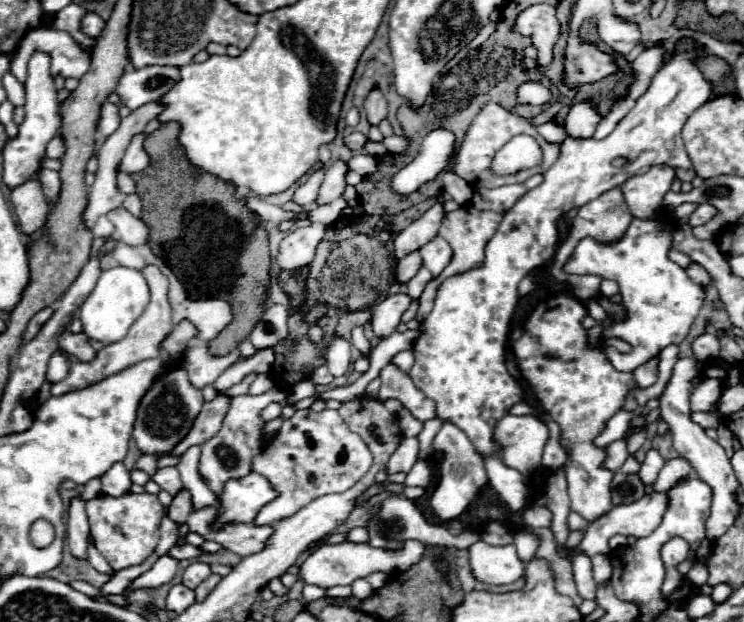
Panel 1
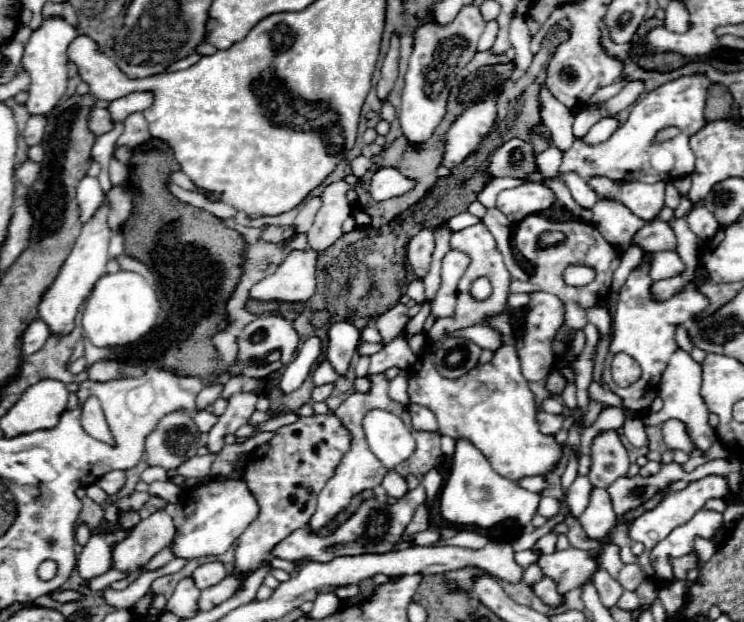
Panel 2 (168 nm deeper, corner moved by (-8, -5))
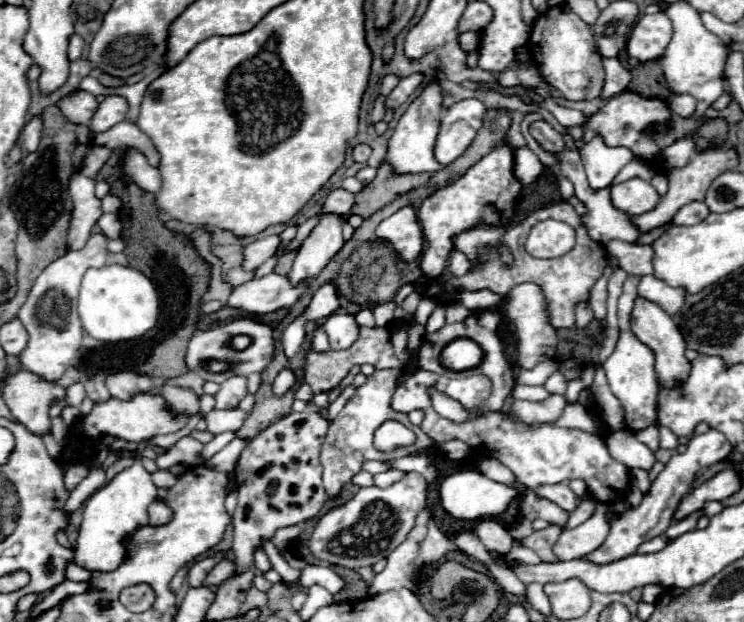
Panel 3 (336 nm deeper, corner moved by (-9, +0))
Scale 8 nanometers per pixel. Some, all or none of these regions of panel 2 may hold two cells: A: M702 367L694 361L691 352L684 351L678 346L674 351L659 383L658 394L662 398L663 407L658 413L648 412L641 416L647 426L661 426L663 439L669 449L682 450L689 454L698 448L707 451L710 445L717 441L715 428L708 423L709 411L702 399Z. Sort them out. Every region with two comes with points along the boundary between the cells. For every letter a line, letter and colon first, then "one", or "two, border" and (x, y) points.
A: two, border (661, 426), (668, 418), (678, 418), (685, 425), (695, 447)

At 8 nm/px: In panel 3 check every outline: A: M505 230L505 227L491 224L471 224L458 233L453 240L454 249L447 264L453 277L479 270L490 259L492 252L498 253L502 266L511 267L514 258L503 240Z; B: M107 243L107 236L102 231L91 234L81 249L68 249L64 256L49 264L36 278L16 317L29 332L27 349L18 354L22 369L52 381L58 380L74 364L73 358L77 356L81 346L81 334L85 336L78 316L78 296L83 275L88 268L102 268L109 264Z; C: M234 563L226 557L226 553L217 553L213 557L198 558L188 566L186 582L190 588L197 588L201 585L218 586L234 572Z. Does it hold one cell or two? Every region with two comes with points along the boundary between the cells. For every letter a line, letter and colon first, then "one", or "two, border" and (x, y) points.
A: two, border (453, 250), (460, 251), (469, 261), (469, 270)
B: one
C: two, border (225, 557), (221, 558), (209, 570), (204, 577), (204, 584)

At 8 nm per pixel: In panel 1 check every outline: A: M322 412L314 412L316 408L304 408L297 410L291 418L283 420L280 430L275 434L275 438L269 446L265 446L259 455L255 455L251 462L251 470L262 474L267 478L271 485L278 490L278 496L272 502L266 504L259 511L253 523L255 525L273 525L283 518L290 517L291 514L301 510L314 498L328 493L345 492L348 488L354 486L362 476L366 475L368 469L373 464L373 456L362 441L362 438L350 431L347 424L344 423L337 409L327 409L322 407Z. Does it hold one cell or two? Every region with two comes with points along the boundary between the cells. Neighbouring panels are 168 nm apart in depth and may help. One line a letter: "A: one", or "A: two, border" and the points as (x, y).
A: one

